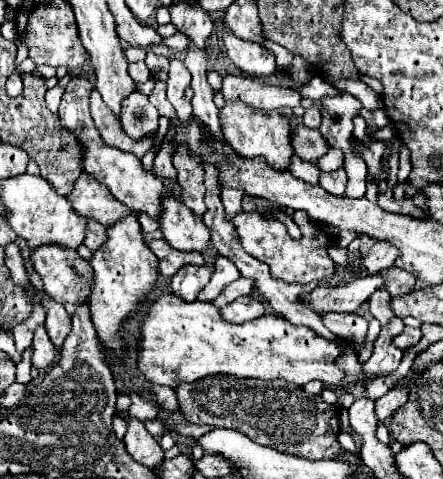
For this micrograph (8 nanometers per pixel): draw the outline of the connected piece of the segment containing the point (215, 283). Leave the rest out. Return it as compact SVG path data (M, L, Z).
M218 256L216 258L216 264L214 264L214 274L210 278L210 282L204 286L204 290L198 294L198 300L202 302L212 302L222 290L226 284L234 282L240 278L240 272L238 268L234 268L234 264L230 260L226 260L224 256Z

